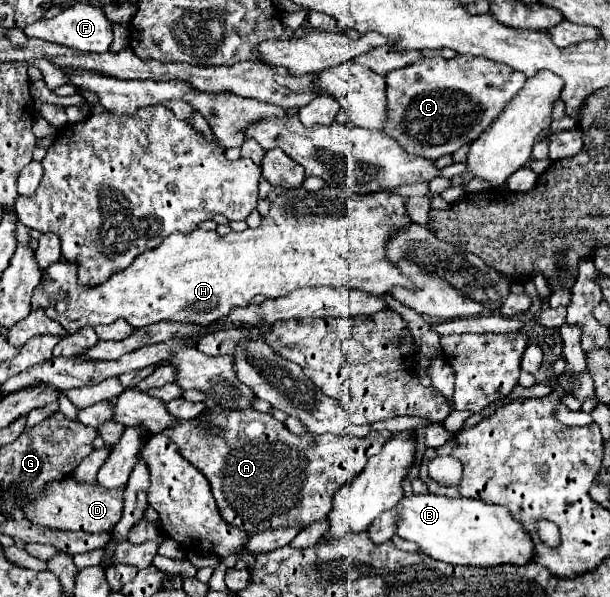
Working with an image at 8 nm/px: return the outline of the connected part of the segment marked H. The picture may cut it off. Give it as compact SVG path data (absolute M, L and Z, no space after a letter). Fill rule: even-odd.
M302 187L284 191L272 201L270 213L262 219L258 229L244 229L240 233L230 231L228 235L218 235L216 231L196 229L188 235L172 233L156 249L138 255L132 265L124 271L114 273L108 281L88 287L78 283L78 265L72 261L56 261L44 271L38 289L34 289L34 309L46 309L46 315L58 323L68 333L76 333L86 325L106 325L116 319L128 321L134 329L146 327L158 321L194 323L210 325L212 321L230 313L232 307L248 305L256 295L264 297L286 297L294 289L302 287L348 287L364 293L388 293L392 285L410 287L410 281L386 261L386 241L390 235L410 223L404 207L404 197L382 193L368 195L348 195L336 187L324 187L320 191L306 191Z

